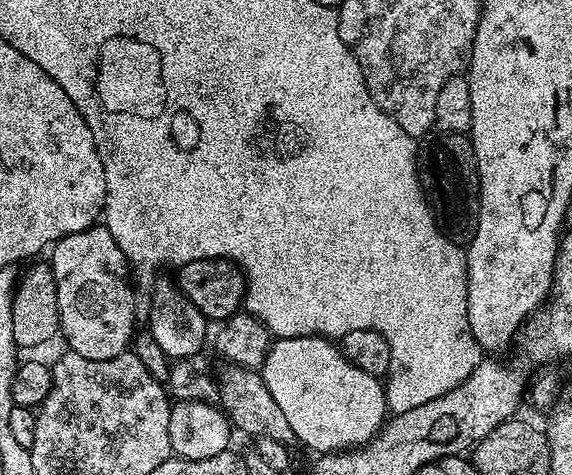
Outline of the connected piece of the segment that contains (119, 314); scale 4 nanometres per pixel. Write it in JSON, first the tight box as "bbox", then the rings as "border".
{"bbox":[49,224,137,361],"border":[[[94,224],[85,231],[67,235],[52,247],[51,254],[49,263],[57,286],[60,333],[65,336],[68,349],[95,361],[105,361],[125,352],[132,343],[137,326],[135,296],[128,283],[131,280],[131,268],[106,225]]]}

